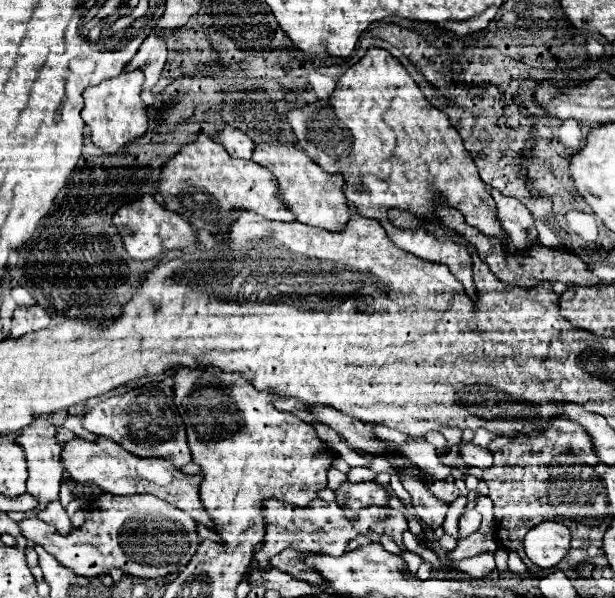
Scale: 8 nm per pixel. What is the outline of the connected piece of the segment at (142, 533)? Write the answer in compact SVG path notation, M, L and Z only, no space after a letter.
M102 492L102 496L90 504L98 504L98 508L92 508L84 524L80 528L72 528L68 536L58 536L56 530L42 520L36 520L36 516L26 516L20 520L22 534L44 546L44 550L62 566L84 578L108 574L112 568L120 568L124 574L140 580L164 578L166 574L186 566L194 556L196 546L202 542L196 532L196 520L160 498L148 494L116 498Z

